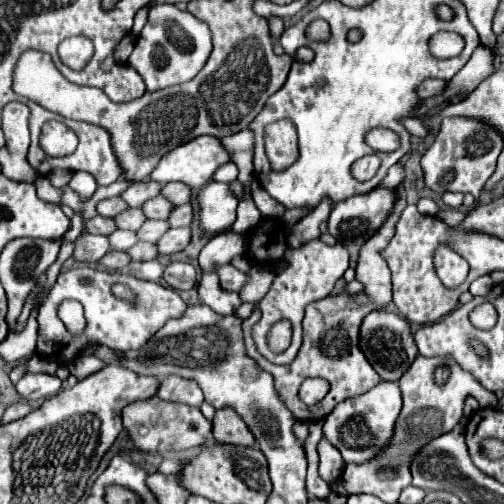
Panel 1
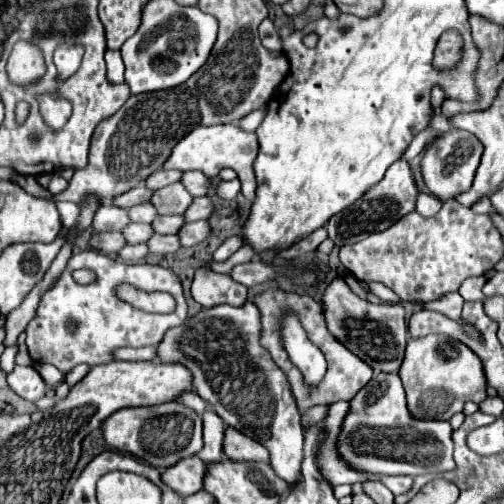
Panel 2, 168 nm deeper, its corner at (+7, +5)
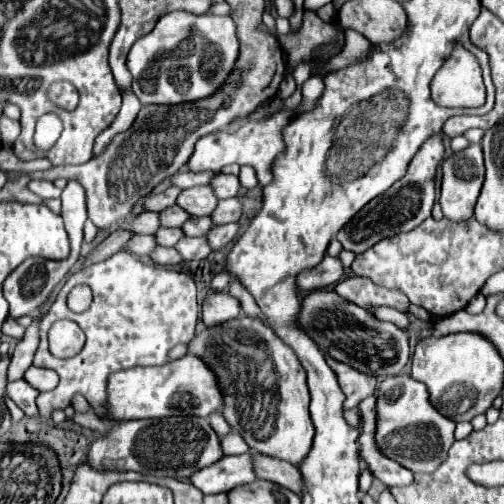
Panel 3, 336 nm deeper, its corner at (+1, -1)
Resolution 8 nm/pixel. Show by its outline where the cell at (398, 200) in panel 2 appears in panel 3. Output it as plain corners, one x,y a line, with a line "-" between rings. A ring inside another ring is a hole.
433,134
411,160
407,174
401,180
397,180
385,194
371,200
371,204
367,204
361,212
357,212
353,220
339,230
337,240
343,244
343,248
355,254
361,254
373,244
377,244
379,240
391,238
399,232
409,232
417,228
425,218
429,218
435,202
435,172
437,172
437,166
443,162
443,156
445,156
443,136

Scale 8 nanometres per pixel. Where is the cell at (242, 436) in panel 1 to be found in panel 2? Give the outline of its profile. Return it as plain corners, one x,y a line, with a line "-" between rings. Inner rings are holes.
227,426
225,438
223,438
223,454
233,460
265,460
269,462
269,452
255,442
253,438
247,438
239,430

